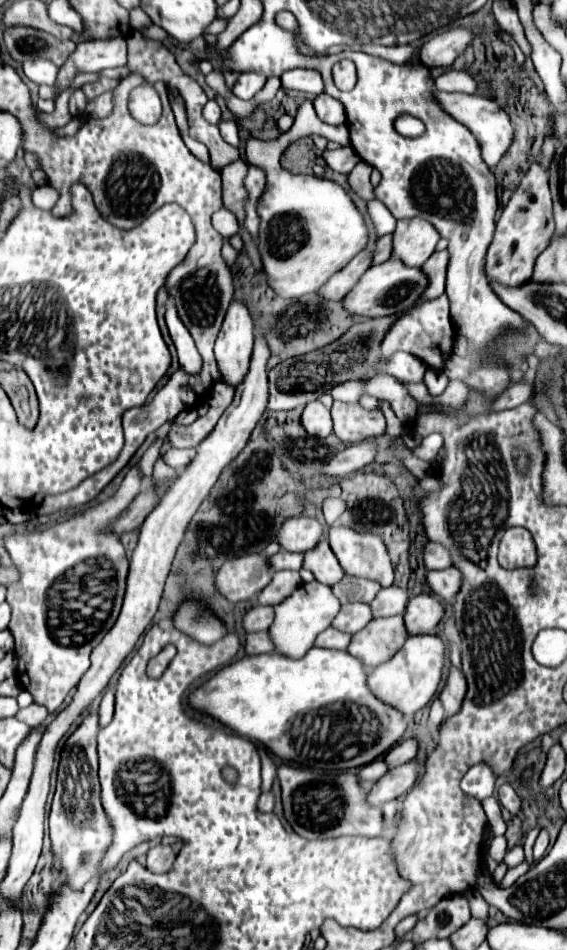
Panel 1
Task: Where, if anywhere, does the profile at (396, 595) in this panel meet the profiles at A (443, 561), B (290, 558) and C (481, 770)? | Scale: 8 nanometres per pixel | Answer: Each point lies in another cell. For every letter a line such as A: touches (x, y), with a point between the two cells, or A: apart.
A: apart
B: apart
C: apart

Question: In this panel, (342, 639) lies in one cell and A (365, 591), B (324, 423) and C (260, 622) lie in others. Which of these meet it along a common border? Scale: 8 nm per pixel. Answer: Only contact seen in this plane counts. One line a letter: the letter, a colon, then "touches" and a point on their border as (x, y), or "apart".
A: apart
B: apart
C: apart

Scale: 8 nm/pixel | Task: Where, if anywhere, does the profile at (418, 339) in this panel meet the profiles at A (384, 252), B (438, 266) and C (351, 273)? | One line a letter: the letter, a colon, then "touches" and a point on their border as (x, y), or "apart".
A: apart
B: touches (433, 298)
C: apart

